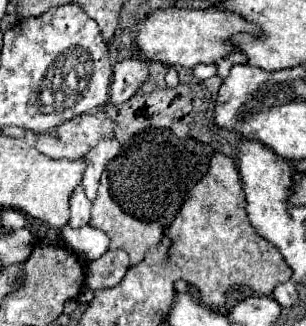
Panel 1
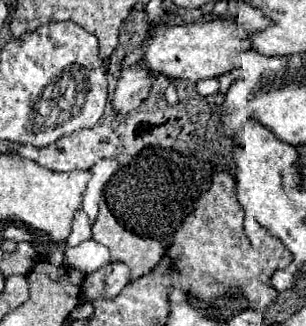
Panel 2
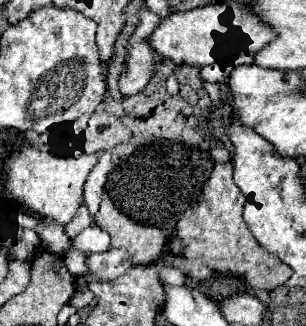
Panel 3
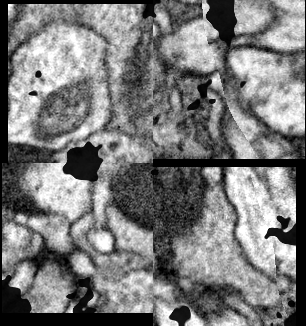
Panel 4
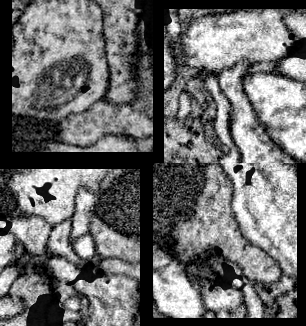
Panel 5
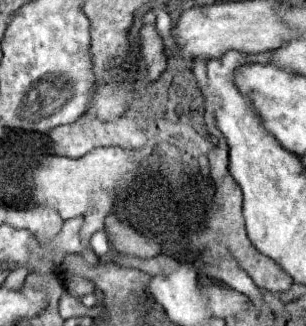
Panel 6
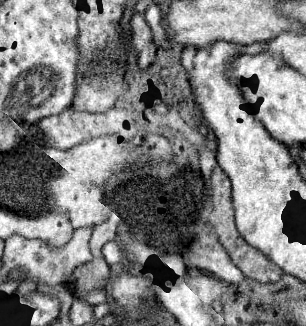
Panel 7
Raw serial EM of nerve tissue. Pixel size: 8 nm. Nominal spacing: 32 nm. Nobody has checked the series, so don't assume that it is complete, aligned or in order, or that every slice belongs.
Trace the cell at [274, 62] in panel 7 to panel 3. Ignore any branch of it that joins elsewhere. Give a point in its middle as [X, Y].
[301, 113]

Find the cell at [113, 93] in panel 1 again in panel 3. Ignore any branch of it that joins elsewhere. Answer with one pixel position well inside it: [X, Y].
[141, 64]

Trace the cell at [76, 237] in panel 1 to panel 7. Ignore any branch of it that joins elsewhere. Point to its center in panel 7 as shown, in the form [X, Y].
[114, 252]

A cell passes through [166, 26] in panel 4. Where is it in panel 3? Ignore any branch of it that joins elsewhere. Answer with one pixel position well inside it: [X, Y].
[156, 2]

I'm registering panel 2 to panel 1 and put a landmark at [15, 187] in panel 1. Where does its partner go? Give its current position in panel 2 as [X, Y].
[14, 201]

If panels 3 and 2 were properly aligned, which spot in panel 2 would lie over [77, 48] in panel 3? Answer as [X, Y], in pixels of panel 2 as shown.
[76, 62]

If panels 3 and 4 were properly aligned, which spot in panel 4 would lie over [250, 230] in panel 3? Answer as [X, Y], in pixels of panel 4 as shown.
[243, 248]

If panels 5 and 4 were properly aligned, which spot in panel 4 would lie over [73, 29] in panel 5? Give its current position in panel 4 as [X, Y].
[73, 59]

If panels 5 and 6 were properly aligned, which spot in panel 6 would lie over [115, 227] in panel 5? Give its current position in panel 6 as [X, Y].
[128, 222]

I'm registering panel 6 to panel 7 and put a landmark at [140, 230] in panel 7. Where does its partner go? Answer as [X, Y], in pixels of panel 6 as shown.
[151, 239]

